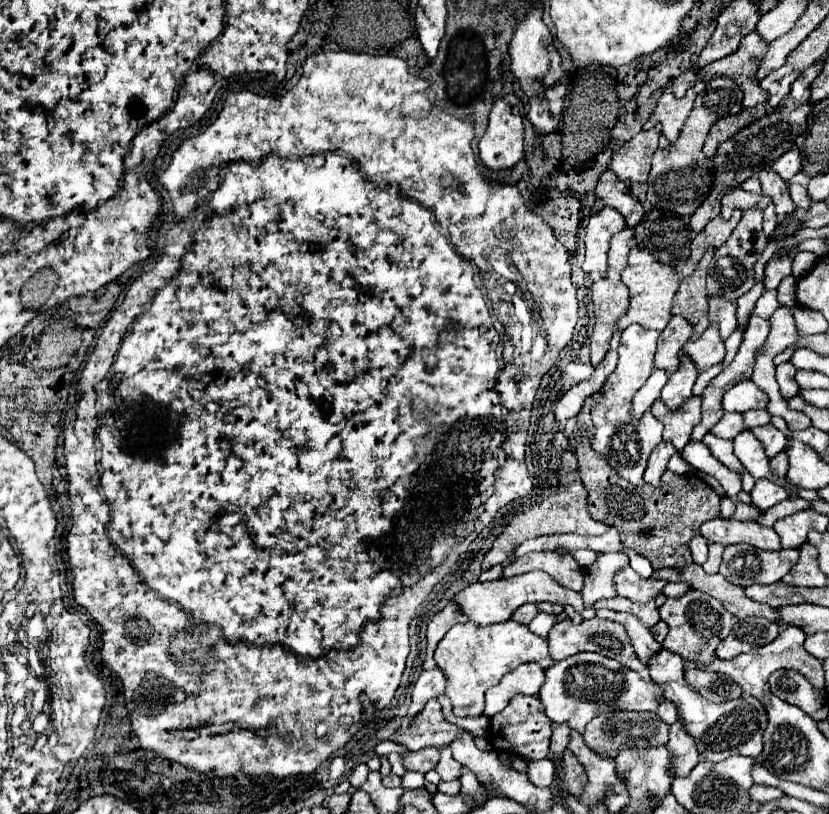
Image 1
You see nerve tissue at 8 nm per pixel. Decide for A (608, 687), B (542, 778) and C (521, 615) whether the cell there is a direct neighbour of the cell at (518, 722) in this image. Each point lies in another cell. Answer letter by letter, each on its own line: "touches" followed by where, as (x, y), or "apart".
A: touches (544, 709)
B: touches (538, 759)
C: apart

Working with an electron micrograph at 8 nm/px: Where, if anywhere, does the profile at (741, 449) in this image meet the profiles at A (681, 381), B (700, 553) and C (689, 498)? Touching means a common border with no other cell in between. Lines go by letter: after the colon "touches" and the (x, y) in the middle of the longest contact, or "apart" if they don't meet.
A: apart
B: apart
C: apart

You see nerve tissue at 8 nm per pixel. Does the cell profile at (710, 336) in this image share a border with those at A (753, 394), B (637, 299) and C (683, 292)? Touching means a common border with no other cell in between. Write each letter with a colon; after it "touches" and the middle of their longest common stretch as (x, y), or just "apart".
A: apart
B: apart
C: touches (702, 332)

